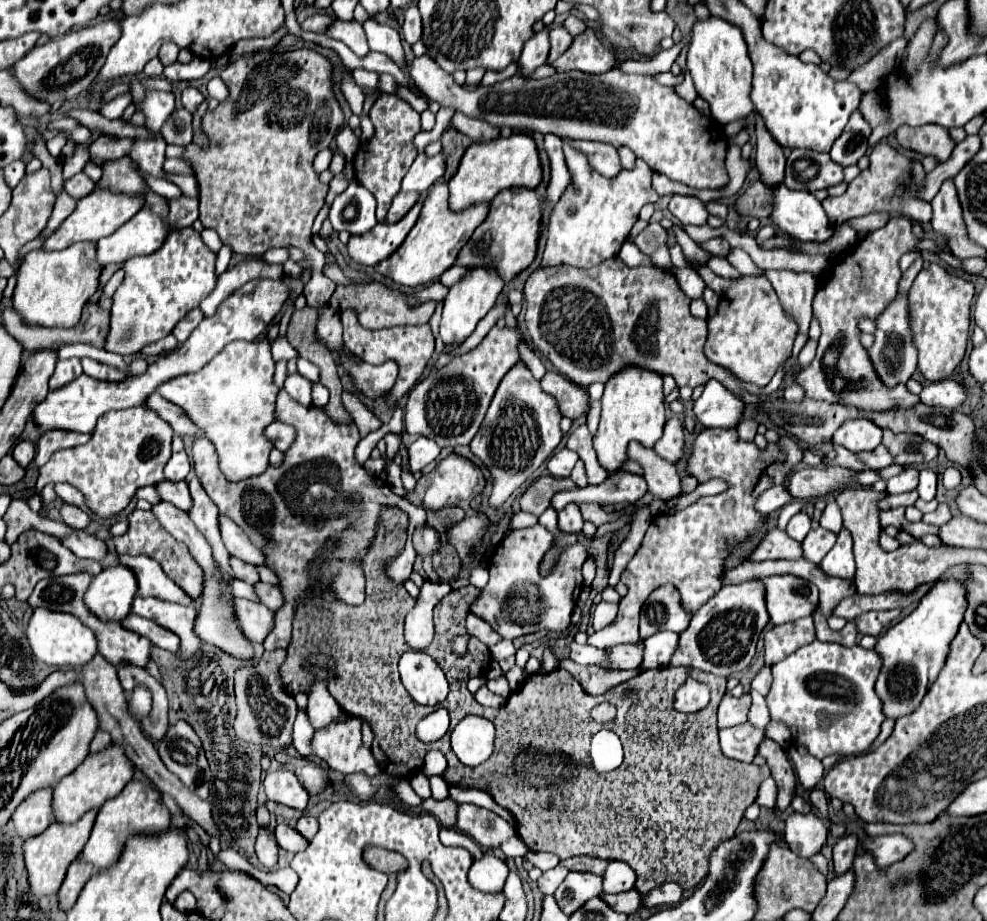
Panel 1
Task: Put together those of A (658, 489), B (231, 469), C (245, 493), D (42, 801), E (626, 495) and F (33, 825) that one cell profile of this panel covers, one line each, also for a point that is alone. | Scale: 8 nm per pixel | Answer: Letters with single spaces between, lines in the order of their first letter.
A
B
C
D F
E

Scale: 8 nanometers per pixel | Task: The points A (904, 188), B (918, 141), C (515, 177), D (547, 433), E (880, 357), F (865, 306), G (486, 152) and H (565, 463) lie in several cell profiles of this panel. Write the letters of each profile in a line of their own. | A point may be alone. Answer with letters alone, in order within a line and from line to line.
A
B
C G
D
E
F
H

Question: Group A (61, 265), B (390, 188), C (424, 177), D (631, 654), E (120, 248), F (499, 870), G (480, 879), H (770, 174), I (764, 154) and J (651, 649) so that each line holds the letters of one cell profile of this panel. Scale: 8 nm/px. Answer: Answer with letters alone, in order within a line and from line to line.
A
B
C
D
E
F G
H I
J

